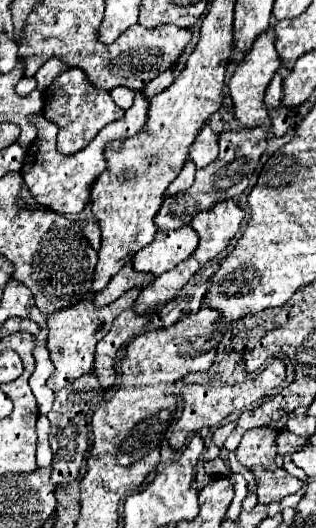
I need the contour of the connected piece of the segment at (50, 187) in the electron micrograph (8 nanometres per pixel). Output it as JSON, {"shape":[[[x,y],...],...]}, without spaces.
{"shape":[[[139,90],[135,94],[135,102],[133,106],[125,112],[123,118],[111,122],[109,126],[105,126],[97,138],[91,142],[91,146],[87,146],[85,150],[79,150],[77,154],[61,154],[57,150],[57,124],[49,122],[45,118],[45,112],[37,112],[33,114],[33,118],[29,116],[29,122],[33,122],[33,126],[37,128],[37,138],[35,142],[29,146],[27,154],[25,154],[25,164],[23,164],[23,180],[25,186],[29,188],[33,200],[37,206],[49,206],[61,214],[77,214],[81,212],[89,202],[91,202],[91,186],[93,182],[107,170],[107,160],[105,160],[105,148],[113,142],[113,140],[123,140],[123,138],[131,138],[135,134],[139,134],[141,128],[145,128],[147,122],[147,112],[149,112],[149,98],[145,96],[143,90]]]}

